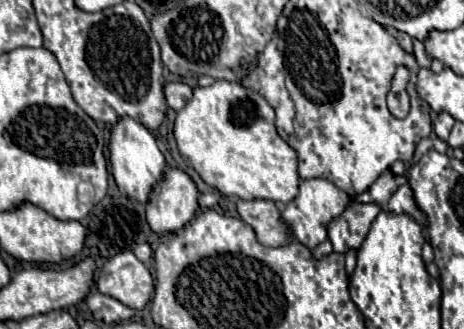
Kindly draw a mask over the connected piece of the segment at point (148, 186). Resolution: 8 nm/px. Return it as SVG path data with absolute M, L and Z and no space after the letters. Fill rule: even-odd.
M123 118L115 124L113 132L111 132L111 172L113 178L121 190L121 194L125 194L127 198L147 204L151 190L155 188L155 184L163 178L163 170L165 170L165 158L161 154L161 150L157 148L157 140L155 136L141 124L135 122L133 118Z

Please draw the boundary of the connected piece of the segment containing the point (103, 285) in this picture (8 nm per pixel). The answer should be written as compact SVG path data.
M127 250L107 260L97 278L97 290L133 310L141 310L153 294L153 278L137 256Z

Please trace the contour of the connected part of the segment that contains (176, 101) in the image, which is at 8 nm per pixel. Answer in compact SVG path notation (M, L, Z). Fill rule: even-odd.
M169 82L169 84L165 84L167 104L169 104L175 112L179 112L191 96L193 96L193 88L187 86L185 82Z

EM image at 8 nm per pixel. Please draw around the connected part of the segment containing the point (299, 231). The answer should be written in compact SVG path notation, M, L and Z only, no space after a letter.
M301 180L299 184L299 196L287 204L287 208L281 212L283 220L289 224L289 228L293 230L295 238L305 244L307 248L315 248L317 244L327 240L327 226L333 218L341 216L345 212L345 208L353 204L353 196L345 194L343 190L335 188L329 180Z

